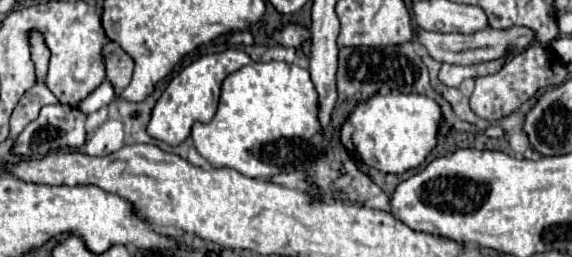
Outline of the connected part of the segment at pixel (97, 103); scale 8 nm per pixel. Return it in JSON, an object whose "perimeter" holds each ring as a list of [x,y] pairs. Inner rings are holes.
{"perimeter":[[[103,80],[103,82],[101,82],[85,100],[79,102],[77,108],[79,108],[83,114],[93,114],[93,112],[97,112],[99,108],[107,106],[113,98],[115,98],[115,90],[113,90],[111,82]]]}

